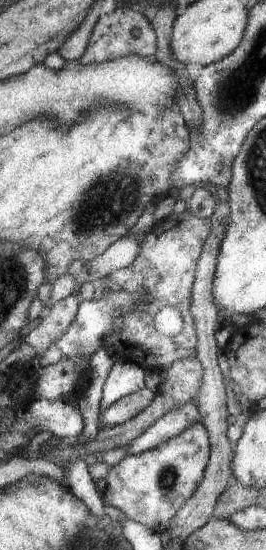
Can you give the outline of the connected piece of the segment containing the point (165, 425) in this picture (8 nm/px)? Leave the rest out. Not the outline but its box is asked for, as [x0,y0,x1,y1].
[127,403,199,454]

